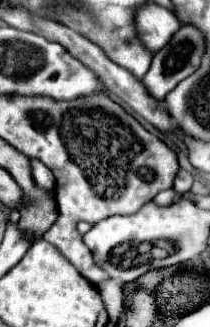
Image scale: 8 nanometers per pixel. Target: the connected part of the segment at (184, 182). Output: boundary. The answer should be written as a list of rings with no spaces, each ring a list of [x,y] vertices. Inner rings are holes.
[[[179,170],[177,176],[175,176],[175,182],[173,182],[173,190],[179,192],[179,194],[185,194],[191,188],[191,184],[193,184],[193,174]]]

